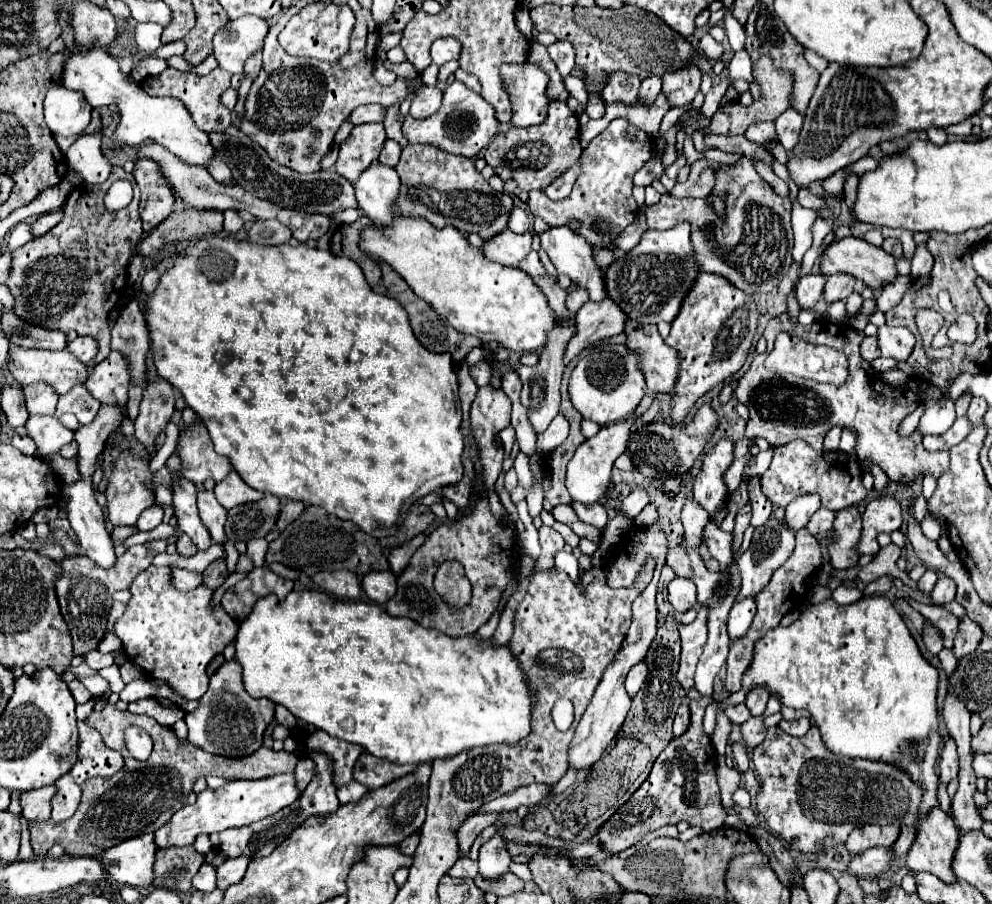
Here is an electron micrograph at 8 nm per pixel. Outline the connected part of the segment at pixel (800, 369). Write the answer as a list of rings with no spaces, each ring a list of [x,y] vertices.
[[[780,333],[776,337],[774,349],[766,357],[766,367],[772,373],[780,373],[780,375],[790,373],[790,375],[796,375],[796,377],[802,377],[802,379],[812,379],[812,381],[818,381],[818,383],[826,381],[826,379],[836,379],[836,381],[840,379],[840,383],[834,383],[834,385],[842,385],[848,377],[848,361],[846,361],[846,355],[842,351],[806,343],[804,339],[792,335],[792,333]]]

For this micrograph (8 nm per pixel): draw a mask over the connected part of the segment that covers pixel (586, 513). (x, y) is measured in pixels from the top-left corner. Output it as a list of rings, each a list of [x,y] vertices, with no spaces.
[[[576,503],[576,515],[580,521],[590,523],[598,529],[604,529],[604,525],[608,523],[608,513],[602,505],[592,503],[592,505],[584,505],[584,503]]]

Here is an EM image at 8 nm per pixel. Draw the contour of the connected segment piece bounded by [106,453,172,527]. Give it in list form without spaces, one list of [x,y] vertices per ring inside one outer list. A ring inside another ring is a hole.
[[[122,453],[120,459],[116,461],[116,469],[112,469],[112,477],[110,477],[110,483],[108,483],[108,489],[106,489],[106,499],[108,499],[108,505],[110,505],[110,523],[114,527],[118,527],[118,525],[136,525],[140,513],[154,503],[154,493],[148,491],[142,485],[142,481],[152,481],[154,485],[164,483],[164,485],[172,487],[172,483],[170,483],[172,473],[168,473],[168,469],[160,469],[158,473],[150,473],[148,463],[144,463],[142,459],[132,457],[132,453]]]

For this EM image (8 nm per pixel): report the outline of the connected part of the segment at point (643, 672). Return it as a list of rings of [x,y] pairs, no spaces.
[[[644,661],[638,663],[638,665],[634,665],[634,667],[630,669],[630,673],[628,673],[628,677],[626,677],[626,691],[628,691],[630,697],[634,697],[634,695],[640,691],[640,687],[642,687],[644,681],[646,681],[646,677],[648,677],[648,667],[646,667]]]

